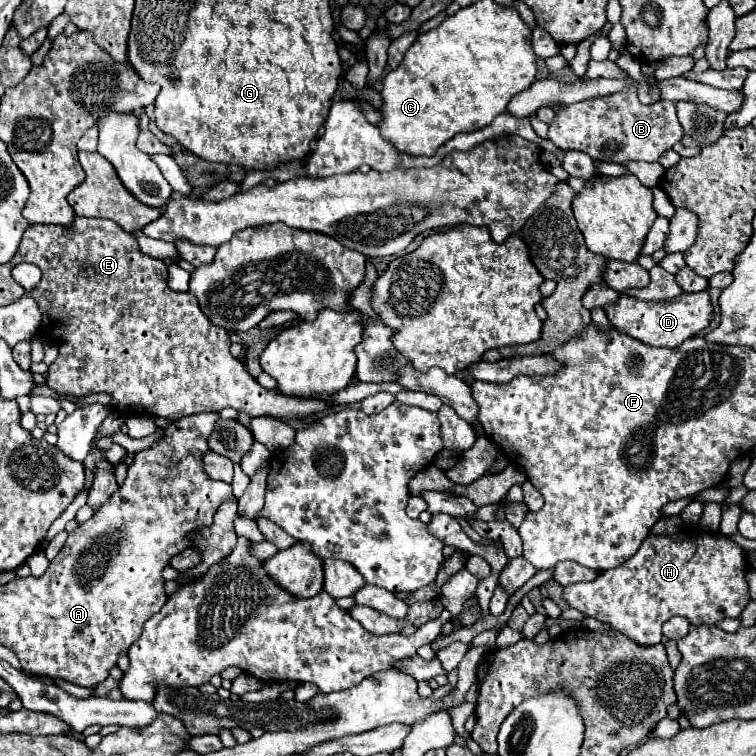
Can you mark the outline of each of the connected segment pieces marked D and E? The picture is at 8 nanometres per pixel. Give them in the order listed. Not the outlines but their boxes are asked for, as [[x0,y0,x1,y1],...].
[[606,290,712,348],[14,216,328,420]]

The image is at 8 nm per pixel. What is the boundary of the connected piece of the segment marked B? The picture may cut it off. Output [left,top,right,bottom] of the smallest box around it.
[548,88,682,164]

